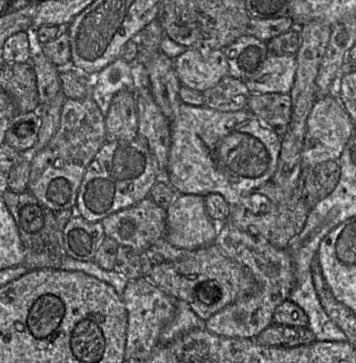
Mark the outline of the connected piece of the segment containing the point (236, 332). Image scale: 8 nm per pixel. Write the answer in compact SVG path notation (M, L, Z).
M228 223L218 226L214 244L228 258L250 271L257 284L257 292L212 315L205 321L205 327L209 332L222 337L254 339L273 323L276 307L289 299L290 292L295 285L292 258L287 249L278 249L263 238L240 231Z

